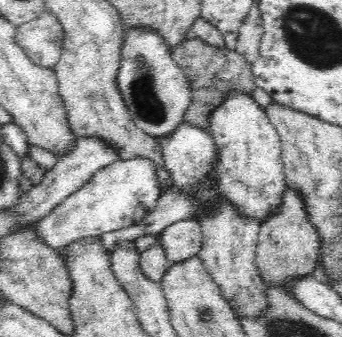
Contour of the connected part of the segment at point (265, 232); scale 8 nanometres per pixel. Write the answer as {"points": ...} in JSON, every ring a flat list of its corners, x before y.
{"points":[[287,183,282,195,280,208,274,214,267,216,264,221,265,222,260,223,260,230,258,231,256,253,258,270,264,282,281,284,289,294,292,294,288,291,288,287,286,287,286,281,307,274,312,275,315,266,319,264,320,261,321,240,319,239,317,228,315,228,311,220,309,220,307,206,305,206,305,200,301,198,301,192]]}

